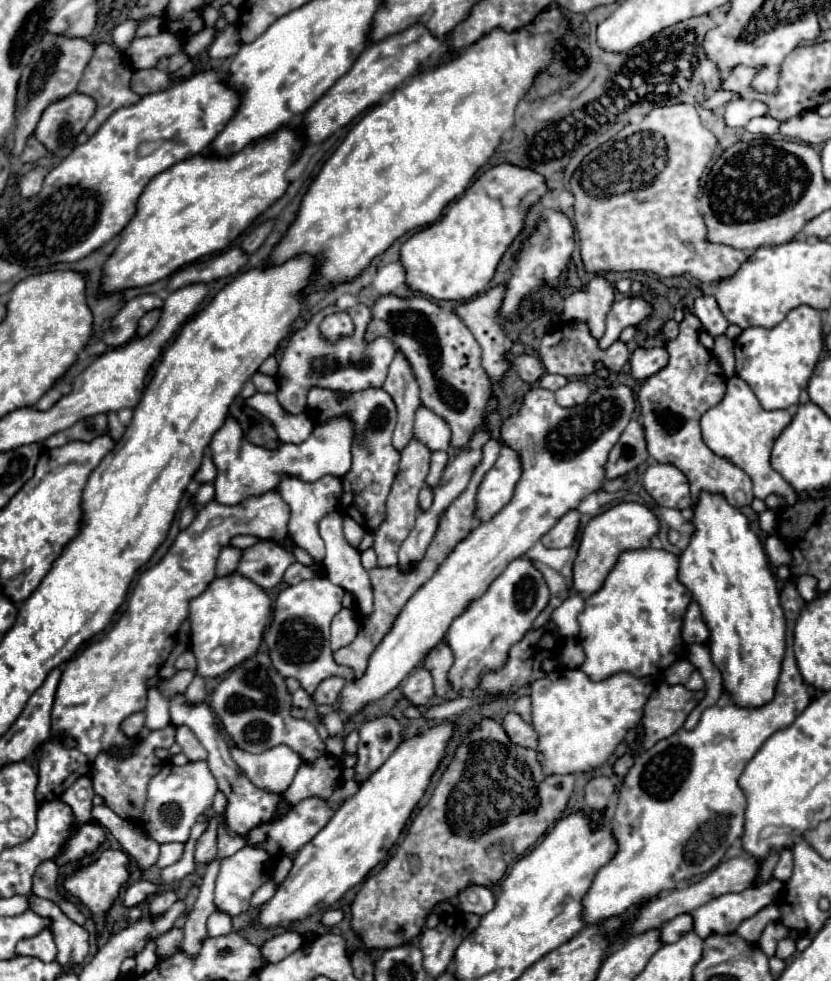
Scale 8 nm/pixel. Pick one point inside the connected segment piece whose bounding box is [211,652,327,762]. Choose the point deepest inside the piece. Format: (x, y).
(252, 702)

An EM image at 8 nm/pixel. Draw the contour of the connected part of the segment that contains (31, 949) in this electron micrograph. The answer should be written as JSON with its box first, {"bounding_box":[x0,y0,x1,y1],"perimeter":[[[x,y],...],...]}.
{"bounding_box":[15,930,57,962],"perimeter":[[[43,930],[43,932],[39,932],[33,938],[21,940],[17,944],[15,952],[19,956],[35,956],[35,958],[41,958],[43,962],[51,962],[57,956],[57,946],[55,946],[53,934],[49,930]]]}

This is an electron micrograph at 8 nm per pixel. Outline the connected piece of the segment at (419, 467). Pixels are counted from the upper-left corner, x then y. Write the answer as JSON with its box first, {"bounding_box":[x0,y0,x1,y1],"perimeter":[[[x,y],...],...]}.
{"bounding_box":[373,438,431,568],"perimeter":[[[415,438],[401,450],[399,474],[393,482],[393,488],[391,488],[391,494],[389,494],[389,500],[387,500],[387,520],[381,524],[379,530],[373,532],[373,536],[375,536],[373,548],[375,548],[377,558],[379,558],[379,562],[377,562],[379,568],[397,566],[397,550],[403,544],[403,540],[407,538],[407,534],[411,532],[411,528],[415,524],[415,516],[419,512],[417,494],[425,486],[425,478],[429,474],[429,460],[431,460],[431,450]]]}

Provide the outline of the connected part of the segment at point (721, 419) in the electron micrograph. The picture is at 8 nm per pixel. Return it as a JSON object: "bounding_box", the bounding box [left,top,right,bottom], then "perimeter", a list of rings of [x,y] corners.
{"bounding_box":[701,376,797,504],"perimeter":[[[733,376],[727,380],[725,398],[711,410],[707,410],[701,418],[701,430],[705,444],[723,458],[729,458],[735,466],[739,466],[753,482],[753,494],[757,498],[767,498],[769,494],[783,496],[787,502],[795,504],[797,494],[795,490],[771,468],[769,456],[773,442],[779,438],[785,426],[791,424],[791,414],[787,410],[763,410],[759,400],[755,398],[753,390],[739,378]]]}

